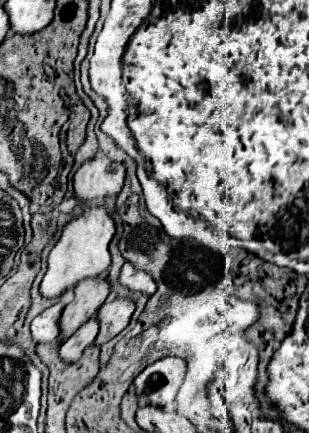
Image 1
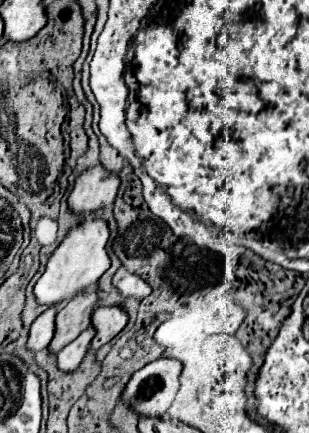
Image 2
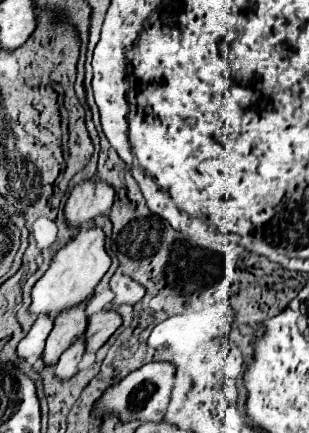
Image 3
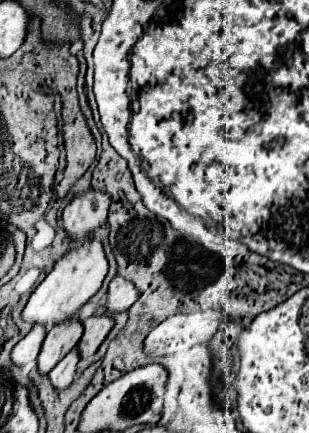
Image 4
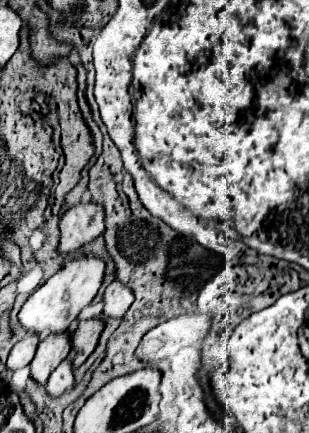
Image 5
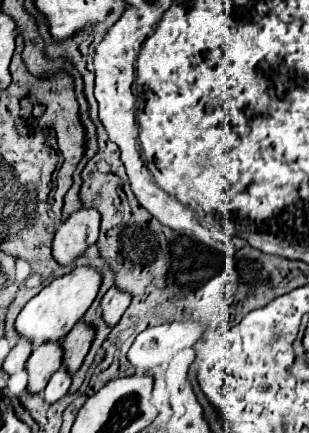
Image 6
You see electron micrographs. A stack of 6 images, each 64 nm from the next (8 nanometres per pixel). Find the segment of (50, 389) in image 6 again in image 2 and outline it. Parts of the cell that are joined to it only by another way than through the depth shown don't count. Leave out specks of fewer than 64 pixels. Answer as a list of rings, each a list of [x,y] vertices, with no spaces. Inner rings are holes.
[[[88,326],[78,338],[74,338],[70,344],[66,344],[58,352],[58,364],[60,364],[60,368],[64,368],[64,372],[72,372],[72,368],[78,368],[86,350],[90,348],[90,342],[92,342],[94,334],[96,334],[94,326]]]

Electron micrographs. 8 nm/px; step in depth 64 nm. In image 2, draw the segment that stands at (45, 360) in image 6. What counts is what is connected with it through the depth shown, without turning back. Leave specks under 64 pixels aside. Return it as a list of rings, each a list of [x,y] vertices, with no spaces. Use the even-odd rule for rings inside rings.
[[[88,288],[76,294],[56,316],[56,336],[52,338],[52,352],[60,352],[64,344],[72,342],[88,324],[92,324],[92,312],[98,304],[98,288]]]

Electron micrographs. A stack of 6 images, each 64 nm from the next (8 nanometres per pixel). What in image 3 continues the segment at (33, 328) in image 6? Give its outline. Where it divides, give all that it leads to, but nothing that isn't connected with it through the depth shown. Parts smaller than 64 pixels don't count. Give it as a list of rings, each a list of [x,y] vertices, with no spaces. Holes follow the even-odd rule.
[[[82,228],[64,248],[56,252],[56,256],[50,262],[50,268],[44,272],[44,276],[34,284],[32,288],[32,314],[44,314],[58,316],[64,308],[70,308],[72,304],[80,304],[80,300],[86,300],[92,296],[96,284],[110,268],[110,256],[104,250],[104,232],[102,228]]]

